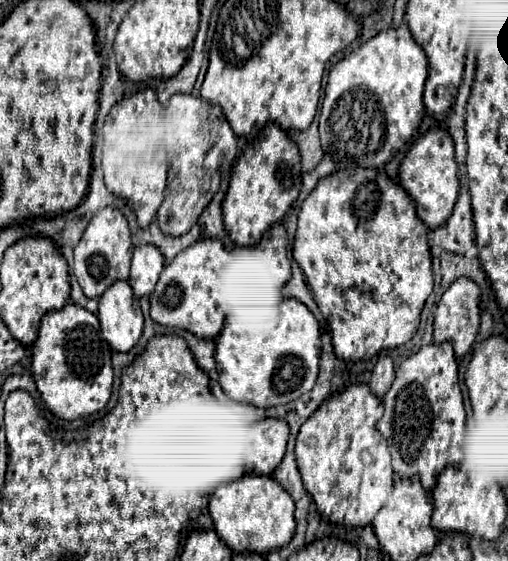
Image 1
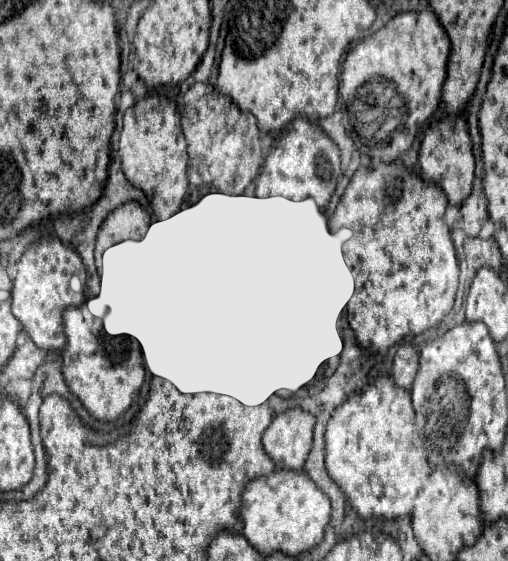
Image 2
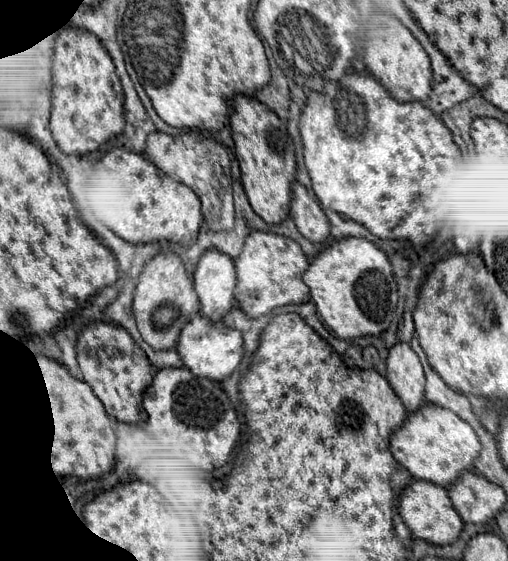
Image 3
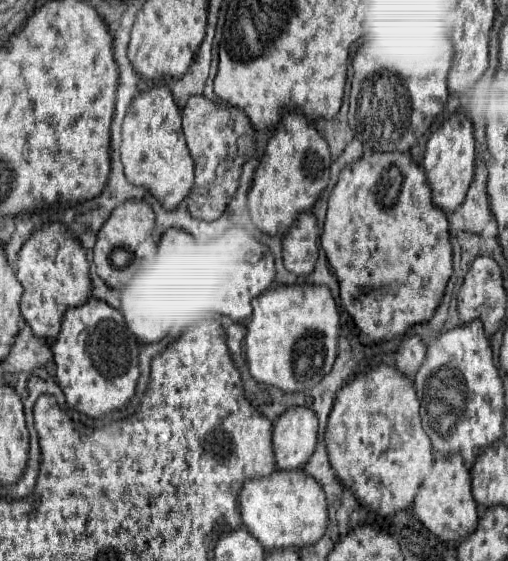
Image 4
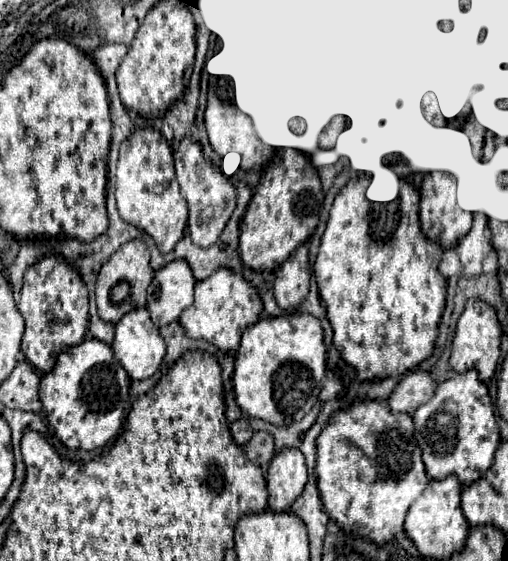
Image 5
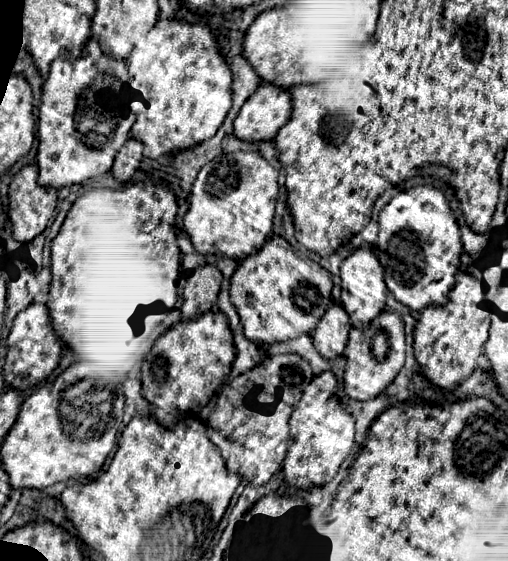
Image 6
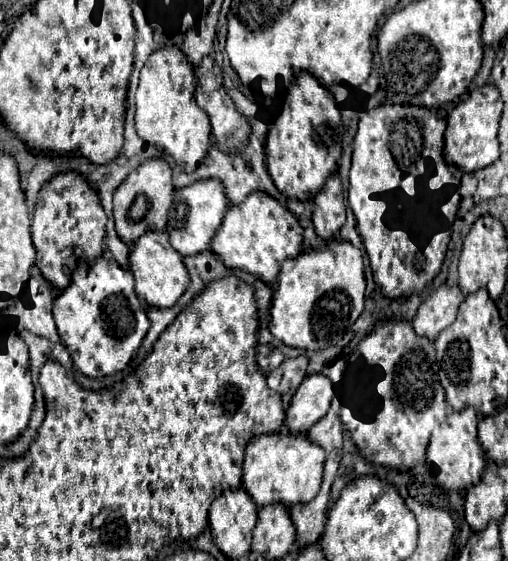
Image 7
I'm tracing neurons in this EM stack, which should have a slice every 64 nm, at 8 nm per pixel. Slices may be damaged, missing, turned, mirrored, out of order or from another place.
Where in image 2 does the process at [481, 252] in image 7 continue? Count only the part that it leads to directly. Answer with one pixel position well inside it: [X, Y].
[489, 300]

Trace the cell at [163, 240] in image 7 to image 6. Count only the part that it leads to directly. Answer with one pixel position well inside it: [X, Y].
[362, 288]

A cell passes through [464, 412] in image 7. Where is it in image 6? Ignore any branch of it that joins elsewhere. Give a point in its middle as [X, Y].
[126, 7]

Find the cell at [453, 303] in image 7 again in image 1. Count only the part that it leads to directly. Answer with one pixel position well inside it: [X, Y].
[384, 375]

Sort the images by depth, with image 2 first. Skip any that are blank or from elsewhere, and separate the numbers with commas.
2, 6, 1, 4, 3, 5, 7

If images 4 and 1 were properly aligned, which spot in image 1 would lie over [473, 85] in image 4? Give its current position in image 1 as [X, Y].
[452, 102]

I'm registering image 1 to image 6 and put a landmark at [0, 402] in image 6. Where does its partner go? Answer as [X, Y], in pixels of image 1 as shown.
[443, 110]

